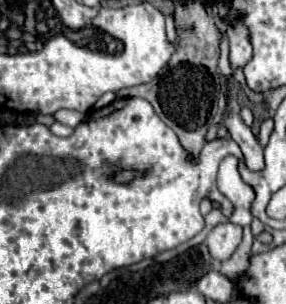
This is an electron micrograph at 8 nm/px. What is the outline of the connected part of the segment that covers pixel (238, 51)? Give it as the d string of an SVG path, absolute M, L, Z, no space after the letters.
M233 22L231 28L227 28L227 38L229 38L229 62L231 68L243 68L251 56L253 48L249 42L249 32L241 22Z

